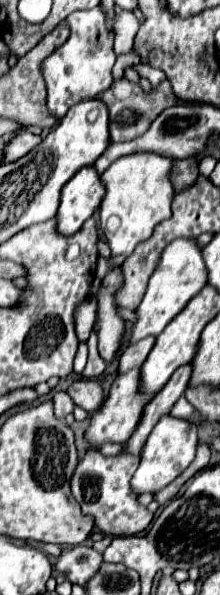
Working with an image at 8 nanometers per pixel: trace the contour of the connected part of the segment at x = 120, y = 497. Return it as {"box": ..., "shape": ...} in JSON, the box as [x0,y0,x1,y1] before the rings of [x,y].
{"box":[71,448,153,536],"shape":[[[89,448],[81,458],[71,476],[71,494],[79,502],[85,514],[95,516],[95,524],[103,534],[115,536],[133,536],[143,532],[153,514],[137,502],[139,494],[131,488],[131,478],[139,466],[139,456],[119,454],[119,456],[103,456],[99,448]]]}

